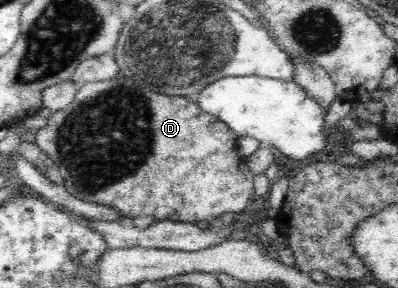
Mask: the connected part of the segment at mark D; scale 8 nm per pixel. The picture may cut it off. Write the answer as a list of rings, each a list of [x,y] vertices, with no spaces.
[[[125,77],[109,79],[109,81],[95,81],[95,83],[85,83],[79,88],[75,100],[54,112],[47,121],[45,127],[33,130],[37,146],[56,164],[60,174],[63,176],[63,185],[67,191],[77,199],[88,204],[99,204],[113,208],[124,222],[132,223],[137,218],[151,218],[153,221],[171,220],[183,223],[195,224],[198,221],[212,221],[225,213],[241,213],[245,211],[247,204],[254,196],[253,188],[254,173],[249,170],[246,158],[241,158],[237,152],[238,138],[223,120],[215,115],[203,112],[199,105],[191,98],[182,96],[167,96],[163,93],[151,92],[135,81]]]

